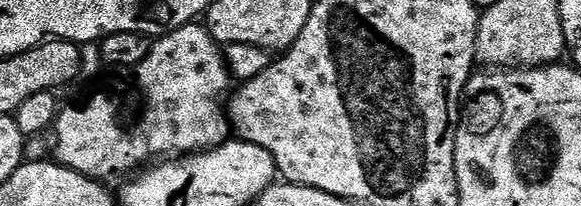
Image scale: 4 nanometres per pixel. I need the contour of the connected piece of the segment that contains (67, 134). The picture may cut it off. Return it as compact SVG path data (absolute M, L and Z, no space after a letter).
M200 22L185 23L177 31L170 31L168 35L162 35L154 42L149 55L139 65L122 70L120 73L113 73L110 79L105 79L90 95L82 97L78 103L69 103L60 108L57 113L57 122L55 132L57 131L57 156L56 162L78 171L80 174L87 176L89 179L98 181L108 181L112 175L132 176L142 169L148 168L154 161L168 161L178 157L184 157L203 151L211 151L214 147L221 146L231 135L231 124L228 114L223 110L223 97L228 96L231 91L231 76L229 67L225 64L222 44L211 37L208 27Z

